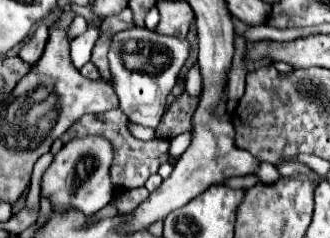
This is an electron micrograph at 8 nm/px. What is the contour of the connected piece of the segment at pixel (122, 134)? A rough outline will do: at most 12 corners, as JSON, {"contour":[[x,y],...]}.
{"contour":[[121,109],[83,115],[53,143],[101,135],[115,147],[111,183],[143,187],[169,141],[135,139]]}

